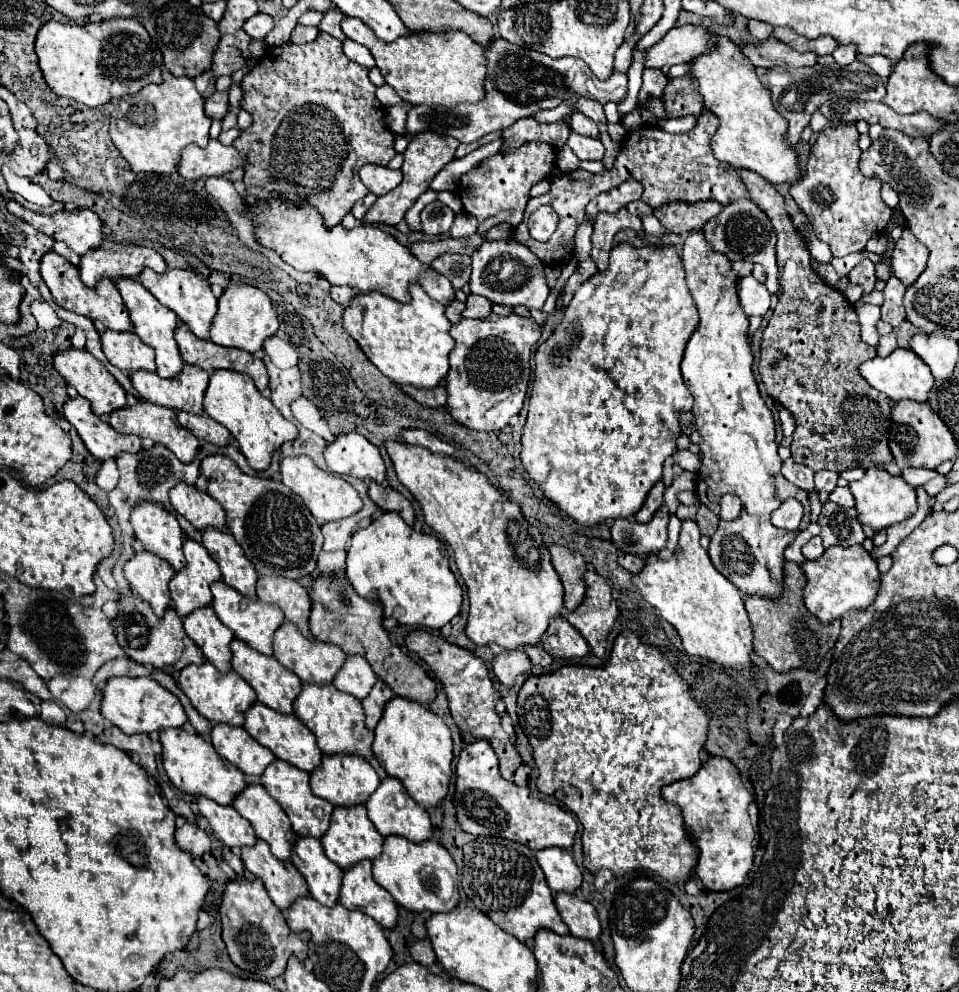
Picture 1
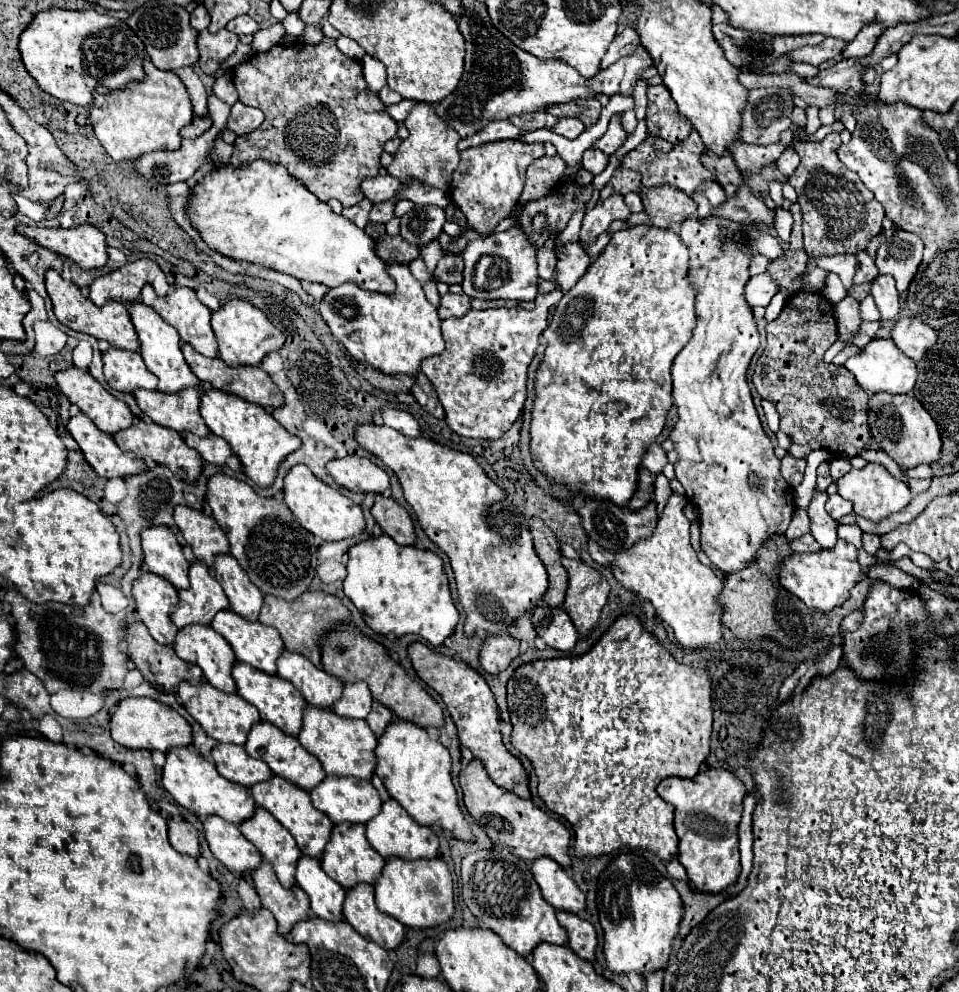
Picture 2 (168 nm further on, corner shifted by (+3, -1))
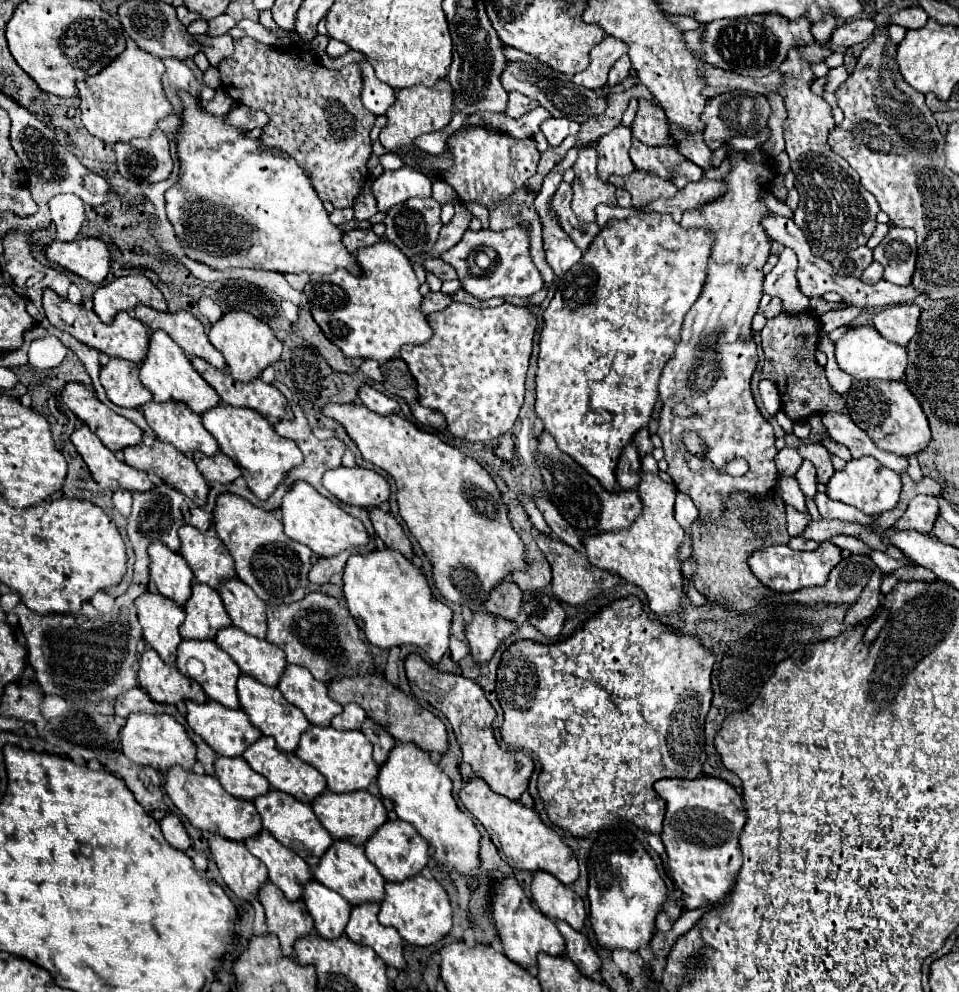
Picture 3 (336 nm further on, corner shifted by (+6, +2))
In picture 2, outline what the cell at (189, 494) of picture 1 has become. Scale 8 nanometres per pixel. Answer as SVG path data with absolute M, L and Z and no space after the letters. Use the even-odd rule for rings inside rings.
M178 505L174 511L174 521L182 531L186 543L192 547L196 561L206 563L208 569L214 567L214 559L218 555L226 555L230 551L224 531L212 517Z

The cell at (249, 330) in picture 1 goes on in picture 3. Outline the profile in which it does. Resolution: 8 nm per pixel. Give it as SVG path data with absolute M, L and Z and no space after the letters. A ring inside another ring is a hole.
M243 310L223 314L221 320L217 320L211 326L209 342L225 356L229 374L241 382L249 382L249 380L257 378L267 366L271 366L273 362L279 360L281 350L283 350L283 344L275 336L275 332L267 324L263 324L261 320L257 320L255 316L251 316L249 312L243 312Z

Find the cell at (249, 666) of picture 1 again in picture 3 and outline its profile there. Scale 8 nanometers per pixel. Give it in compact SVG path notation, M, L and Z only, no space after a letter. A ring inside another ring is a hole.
M241 674L237 680L237 694L239 694L239 704L241 708L249 714L249 720L265 734L265 736L273 736L277 740L279 750L283 752L295 752L301 734L309 728L309 720L305 720L305 714L295 708L293 704L289 704L279 688L271 688L265 684L259 684L259 680L255 680L249 674Z

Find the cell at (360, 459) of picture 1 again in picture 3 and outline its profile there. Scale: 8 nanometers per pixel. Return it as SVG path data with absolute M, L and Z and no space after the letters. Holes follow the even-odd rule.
M339 466L327 470L323 486L339 500L363 508L381 506L389 498L389 482L375 470L361 466Z

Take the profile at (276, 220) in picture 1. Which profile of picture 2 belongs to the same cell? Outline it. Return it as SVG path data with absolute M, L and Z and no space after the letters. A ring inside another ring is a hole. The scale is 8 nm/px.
M256 159L256 161L250 161L250 163L244 163L240 165L240 169L224 163L220 167L214 167L210 175L206 175L202 181L198 181L198 185L192 189L190 193L190 199L188 199L188 207L186 207L186 215L190 219L190 225L200 233L202 241L212 249L212 251L218 251L220 255L226 255L230 259L236 259L236 261L246 261L246 263L256 263L256 265L262 265L262 267L268 267L268 269L274 269L274 271L280 271L280 273L288 273L300 281L316 281L316 283L322 283L326 287L338 287L342 283L356 283L360 289L366 289L366 291L378 291L378 293L394 293L394 281L392 277L388 275L386 271L386 263L376 255L374 251L374 241L372 237L368 237L362 229L358 229L352 221L348 221L346 217L342 215L336 215L330 205L318 201L316 195L312 195L298 179L294 179L288 169L284 169L284 165L276 165L276 163L270 163L270 161L264 161L264 159Z

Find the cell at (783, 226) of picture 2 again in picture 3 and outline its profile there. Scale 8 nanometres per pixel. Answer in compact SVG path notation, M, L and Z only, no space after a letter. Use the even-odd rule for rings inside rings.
M783 248L777 266L765 276L763 292L769 296L779 296L787 312L801 314L809 310L809 300L801 296L797 288L795 270L797 270L797 254L791 248Z

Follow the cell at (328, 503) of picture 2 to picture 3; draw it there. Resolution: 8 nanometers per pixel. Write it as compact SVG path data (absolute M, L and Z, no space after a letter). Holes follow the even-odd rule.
M297 480L283 496L281 514L283 514L285 534L289 538L309 546L317 556L333 556L345 548L363 546L369 542L369 536L367 536L361 520L347 514L343 508L339 508L335 502L331 502L327 496L319 494L315 488L311 488L311 484L307 484L303 480Z

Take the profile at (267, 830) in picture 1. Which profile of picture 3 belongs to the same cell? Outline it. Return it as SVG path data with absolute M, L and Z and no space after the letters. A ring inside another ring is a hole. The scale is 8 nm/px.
M261 830L257 836L247 838L245 840L249 852L253 856L257 856L269 870L269 880L289 898L289 900L297 900L301 898L301 886L311 878L311 868L305 864L305 860L301 860L301 856L297 856L293 850L285 848L281 842L277 842L277 838L273 834L269 834L267 830Z

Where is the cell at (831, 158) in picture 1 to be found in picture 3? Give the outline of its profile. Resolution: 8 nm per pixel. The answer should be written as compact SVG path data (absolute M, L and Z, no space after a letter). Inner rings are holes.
M797 48L795 52L789 52L781 64L781 72L785 74L785 88L781 88L779 94L785 98L789 112L789 118L783 124L787 144L785 152L791 158L795 188L801 196L793 220L805 232L815 256L833 260L843 250L853 250L867 244L877 226L875 216L879 212L879 204L873 194L859 184L859 174L829 148L827 136L835 128L831 106L823 100L823 96L811 94L809 86L815 76L809 62L801 60Z

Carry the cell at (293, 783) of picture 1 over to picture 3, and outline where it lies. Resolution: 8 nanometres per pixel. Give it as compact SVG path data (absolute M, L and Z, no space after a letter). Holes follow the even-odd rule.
M269 790L265 796L257 796L257 800L253 800L253 804L263 820L265 830L269 830L283 846L297 852L311 868L315 868L319 864L321 856L331 846L333 838L329 836L329 832L325 832L323 824L317 820L313 808L309 804L305 804L285 792L277 792L277 790Z

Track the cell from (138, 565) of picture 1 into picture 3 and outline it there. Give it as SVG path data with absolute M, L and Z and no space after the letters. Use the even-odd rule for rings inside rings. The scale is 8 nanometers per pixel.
M151 590L135 600L135 608L143 626L145 642L165 662L175 662L177 646L181 642L179 624L185 618L183 608L177 606L173 600L165 598L163 594Z

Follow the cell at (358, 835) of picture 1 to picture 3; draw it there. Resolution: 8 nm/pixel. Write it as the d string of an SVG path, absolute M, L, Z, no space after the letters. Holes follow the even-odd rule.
M335 840L329 846L329 850L323 854L323 858L317 864L313 874L321 884L339 892L353 906L367 902L367 900L381 902L383 896L385 896L385 890L383 890L385 878L381 876L377 866L373 862L369 862L369 858L365 856L365 848L359 846L359 844L353 844L351 840Z

